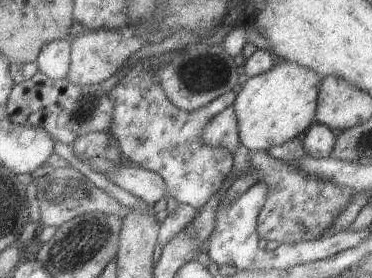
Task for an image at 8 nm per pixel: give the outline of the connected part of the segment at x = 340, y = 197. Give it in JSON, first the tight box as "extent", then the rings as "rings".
{"extent":[249,150,353,244],"rings":[[[266,150],[250,152],[249,156],[251,166],[266,172],[264,182],[270,188],[268,201],[258,218],[260,236],[267,241],[276,240],[282,244],[321,238],[319,234],[323,234],[350,203],[353,190],[348,187],[306,175],[288,162],[273,158]]]}

